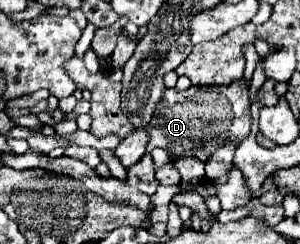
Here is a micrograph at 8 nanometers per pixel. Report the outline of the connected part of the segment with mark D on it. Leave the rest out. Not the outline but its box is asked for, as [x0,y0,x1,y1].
[148,80,250,156]

